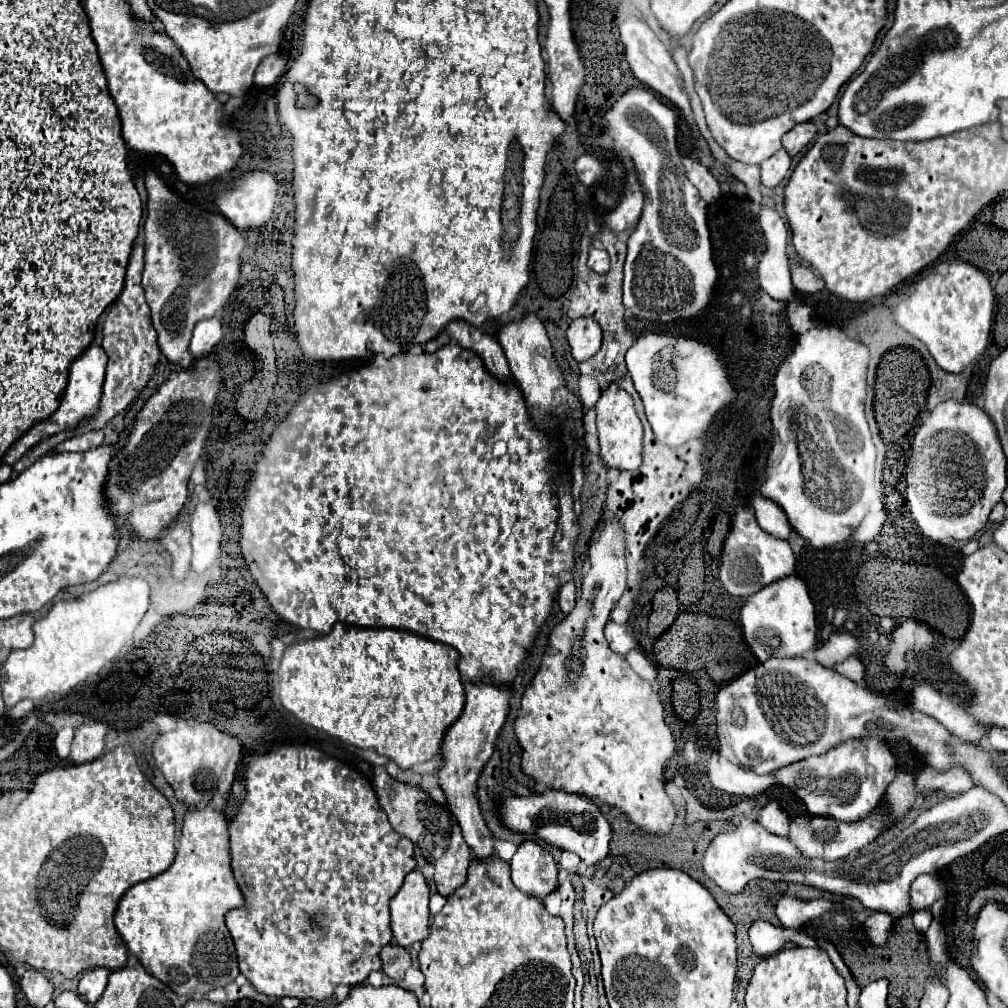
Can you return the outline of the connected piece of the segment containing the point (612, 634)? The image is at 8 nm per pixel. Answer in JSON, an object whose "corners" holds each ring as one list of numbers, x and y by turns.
{"corners":[[608,621,606,639,608,639,610,649,618,655,628,655,632,649,638,647,638,643,634,639,634,631,630,625,618,625,614,621]]}

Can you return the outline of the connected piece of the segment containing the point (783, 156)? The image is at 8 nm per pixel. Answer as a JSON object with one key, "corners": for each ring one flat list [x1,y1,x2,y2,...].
{"corners":[[778,149,778,153,774,153,772,157,768,157,762,165,760,165,760,171,762,171,762,185,766,187,776,187,788,173,790,169,790,155,784,151,784,149]]}

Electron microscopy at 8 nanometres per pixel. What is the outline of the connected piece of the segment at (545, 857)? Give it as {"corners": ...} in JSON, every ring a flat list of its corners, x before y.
{"corners":[[524,841,518,847,510,859,510,873,520,891,538,899,554,891,558,885,558,865,552,853,536,841]]}

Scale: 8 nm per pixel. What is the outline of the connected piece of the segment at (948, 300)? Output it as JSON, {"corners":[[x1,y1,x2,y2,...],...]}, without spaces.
{"corners":[[956,261,946,275,924,277,912,297,894,307,894,321,910,335,920,339,936,363,948,373,960,373,980,359,990,345,994,317,994,291,988,277,970,263]]}

